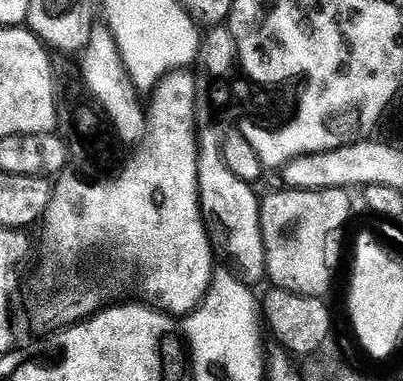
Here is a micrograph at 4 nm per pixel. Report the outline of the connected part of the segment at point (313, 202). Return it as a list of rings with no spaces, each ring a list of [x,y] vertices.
[[[285,188],[284,193],[272,193],[263,198],[260,207],[262,239],[266,247],[266,277],[275,288],[294,292],[299,296],[323,298],[336,277],[336,264],[340,261],[340,244],[344,241],[344,228],[352,213],[352,201],[343,188],[298,190]]]

